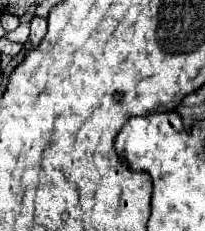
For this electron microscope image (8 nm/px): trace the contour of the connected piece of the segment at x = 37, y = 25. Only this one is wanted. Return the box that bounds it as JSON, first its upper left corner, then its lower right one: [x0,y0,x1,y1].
[29,17,47,47]

